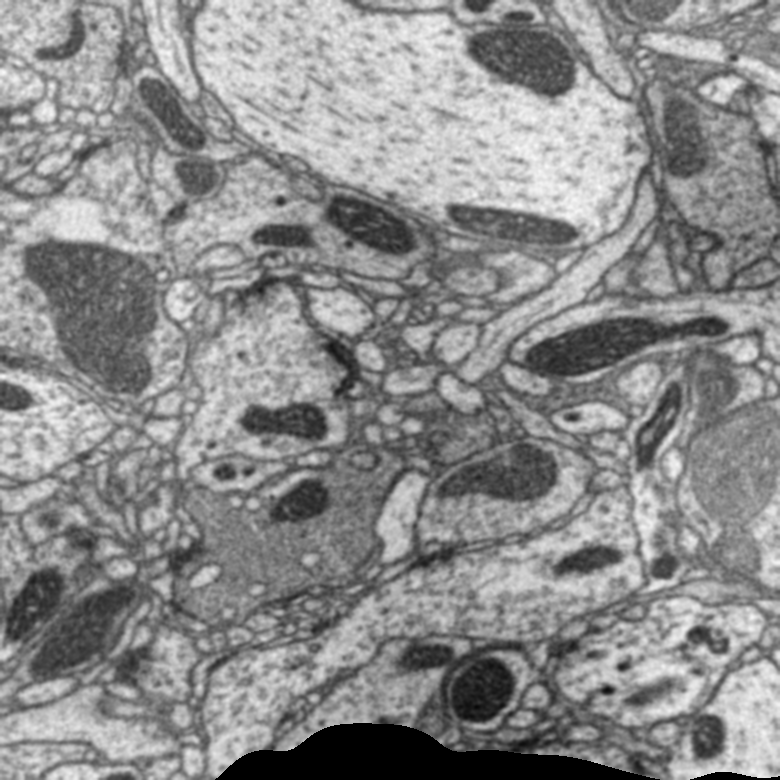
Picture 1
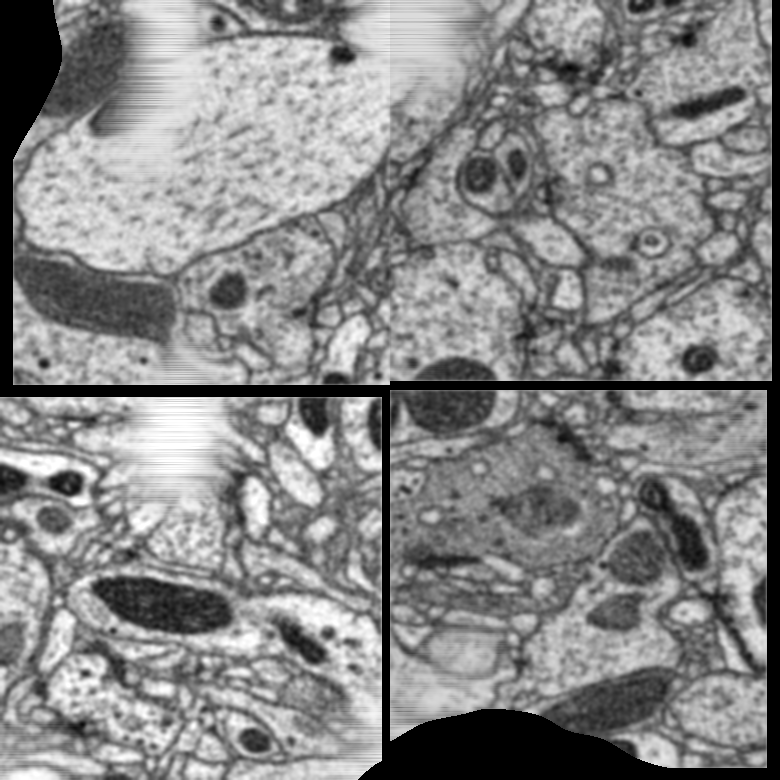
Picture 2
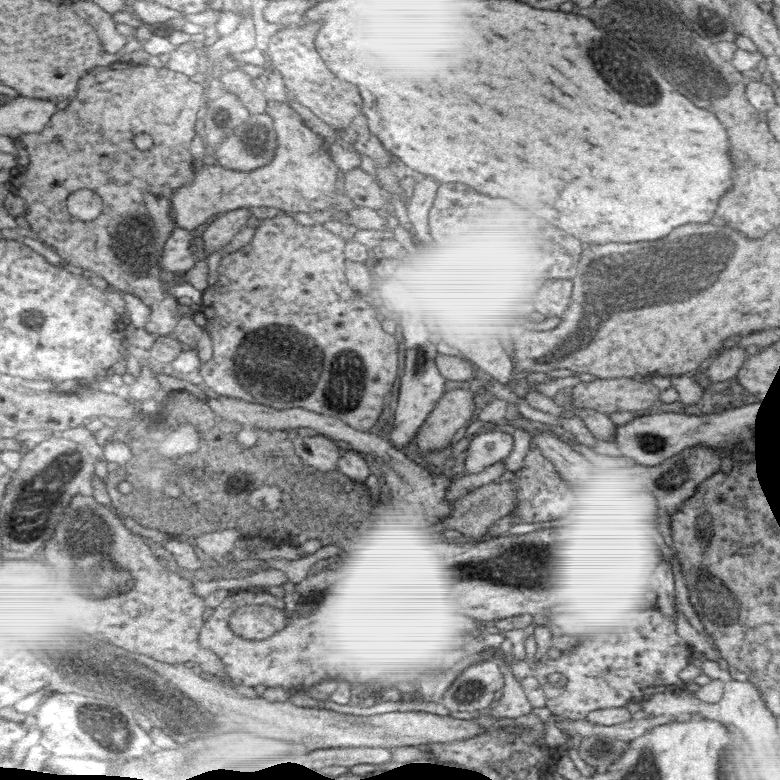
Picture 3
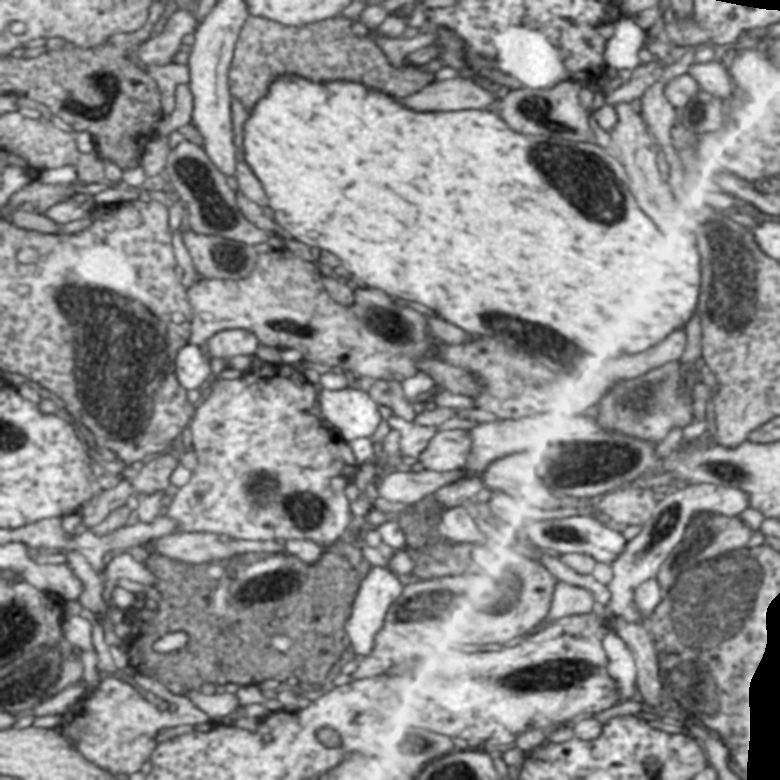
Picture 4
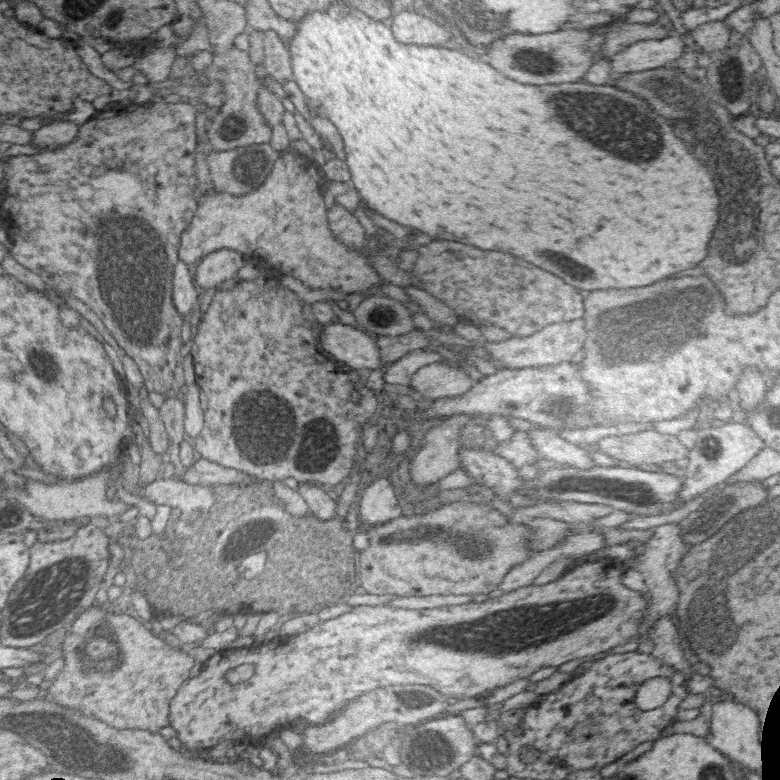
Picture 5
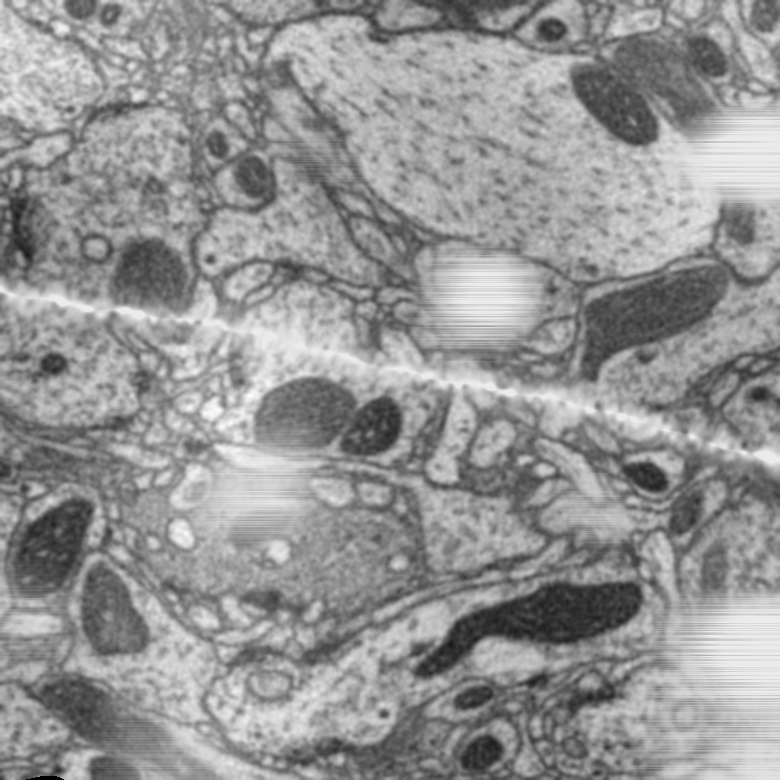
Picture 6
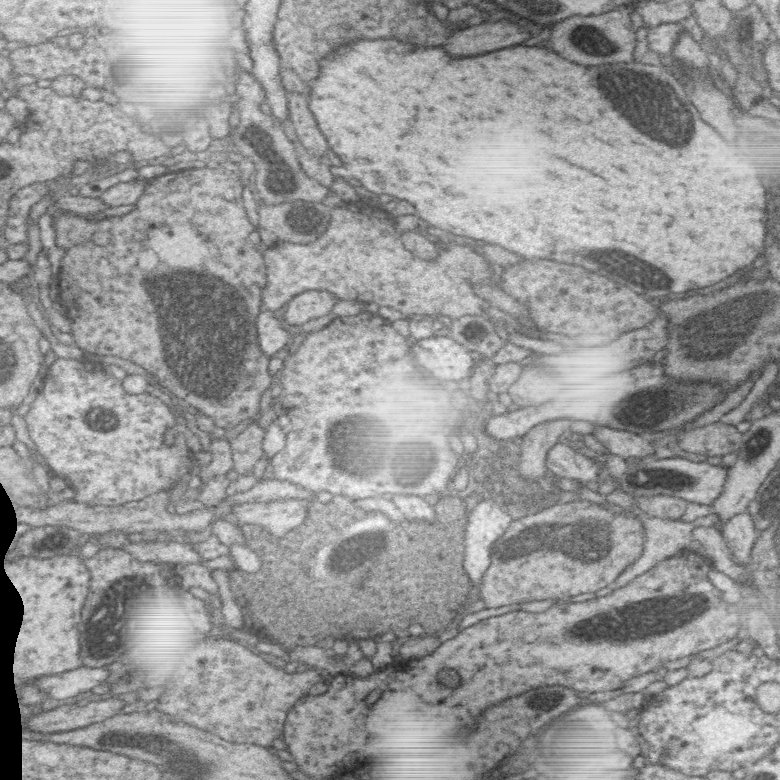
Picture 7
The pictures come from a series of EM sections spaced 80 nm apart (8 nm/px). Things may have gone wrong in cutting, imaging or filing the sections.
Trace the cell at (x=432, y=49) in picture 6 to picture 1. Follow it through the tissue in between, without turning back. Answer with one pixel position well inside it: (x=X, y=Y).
(x=505, y=139)

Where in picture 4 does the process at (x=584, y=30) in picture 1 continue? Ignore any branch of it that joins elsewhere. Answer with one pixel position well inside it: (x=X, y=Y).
(x=637, y=153)

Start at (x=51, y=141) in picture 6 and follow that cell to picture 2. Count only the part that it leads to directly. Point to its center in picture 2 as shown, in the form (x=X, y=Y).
(x=710, y=159)

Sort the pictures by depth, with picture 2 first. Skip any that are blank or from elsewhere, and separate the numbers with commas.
2, 3, 6, 5, 7, 4, 1

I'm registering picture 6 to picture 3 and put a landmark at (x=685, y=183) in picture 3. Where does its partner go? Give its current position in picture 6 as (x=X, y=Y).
(x=688, y=220)

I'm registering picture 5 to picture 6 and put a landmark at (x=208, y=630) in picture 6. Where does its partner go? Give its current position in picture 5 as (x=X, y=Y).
(x=185, y=642)

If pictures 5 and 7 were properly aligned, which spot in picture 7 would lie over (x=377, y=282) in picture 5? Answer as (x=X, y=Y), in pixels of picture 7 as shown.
(x=466, y=301)

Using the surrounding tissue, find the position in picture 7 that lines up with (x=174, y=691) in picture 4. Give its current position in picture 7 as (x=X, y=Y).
(x=293, y=653)

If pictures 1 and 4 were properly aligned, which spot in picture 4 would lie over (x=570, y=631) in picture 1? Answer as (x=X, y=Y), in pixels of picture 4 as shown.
(x=530, y=738)

